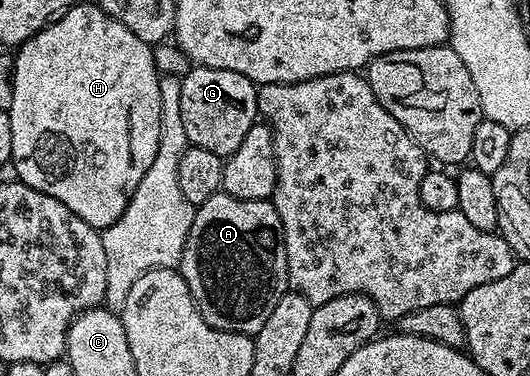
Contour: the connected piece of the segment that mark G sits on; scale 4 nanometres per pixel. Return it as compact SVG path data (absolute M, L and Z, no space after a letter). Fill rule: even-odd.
M213 67L191 68L193 71L183 72L182 85L182 126L186 128L186 137L193 147L210 149L210 153L218 153L227 157L242 145L246 133L258 121L256 109L257 84L251 83L242 73L234 73L230 69L214 69Z

